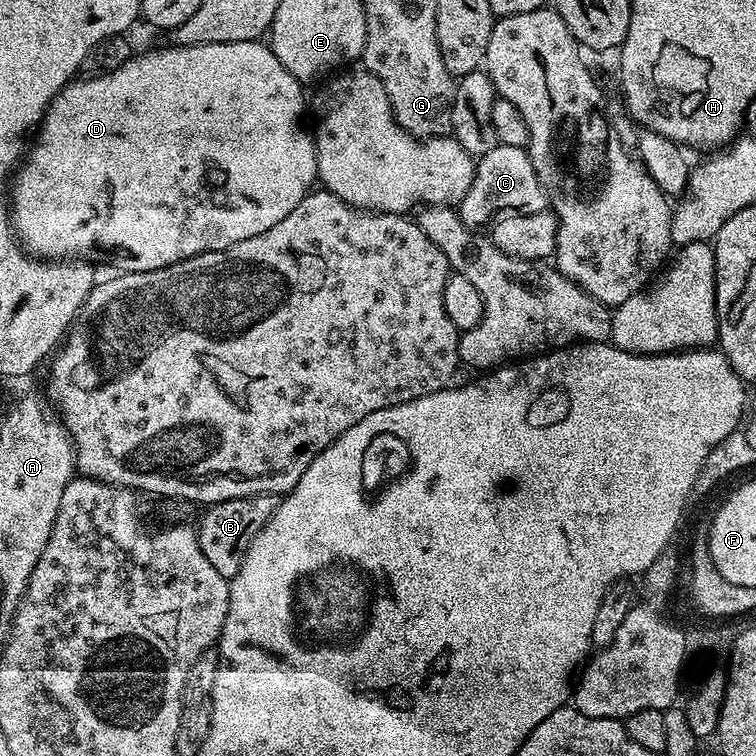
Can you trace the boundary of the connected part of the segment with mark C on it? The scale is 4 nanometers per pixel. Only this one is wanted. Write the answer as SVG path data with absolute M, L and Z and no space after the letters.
M497 143L496 147L476 160L474 182L466 190L466 198L458 206L462 222L473 230L491 225L501 214L518 210L519 215L538 214L549 207L550 201L544 185L540 183L532 160L523 147L512 148L510 145Z

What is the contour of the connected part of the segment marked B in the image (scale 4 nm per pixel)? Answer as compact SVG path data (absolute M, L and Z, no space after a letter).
M273 494L270 496L247 496L234 498L226 502L205 507L204 517L196 528L196 537L200 543L202 554L210 561L210 566L218 570L218 574L229 578L236 576L254 542L254 538L264 529L266 522L280 505L281 497Z

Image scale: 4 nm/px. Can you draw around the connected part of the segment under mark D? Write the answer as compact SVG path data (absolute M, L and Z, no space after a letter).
M251 40L250 42L230 42L229 44L182 44L179 46L171 46L172 48L164 48L161 52L148 52L145 56L140 54L133 55L122 66L110 68L101 71L100 76L92 76L89 80L73 79L59 94L54 97L52 104L48 107L48 113L38 125L38 131L35 133L34 139L31 141L30 147L26 152L26 159L23 161L22 167L11 177L12 184L12 200L10 199L10 215L12 218L12 229L16 231L17 238L20 243L32 253L42 260L58 260L65 258L88 258L88 255L97 248L100 252L109 252L112 260L117 264L117 269L124 272L149 272L150 270L162 270L171 264L182 262L186 258L194 258L203 252L217 252L218 250L226 250L230 246L234 246L238 242L242 242L246 238L254 238L254 234L262 234L266 230L270 230L270 226L278 226L278 222L282 222L282 218L286 218L286 214L290 214L290 210L294 210L294 206L298 206L298 202L302 202L302 198L313 191L314 185L317 183L316 175L316 141L304 129L304 108L306 112L306 100L304 104L304 92L302 84L296 80L293 74L282 66L278 58L273 54L271 47L267 43L260 40Z

